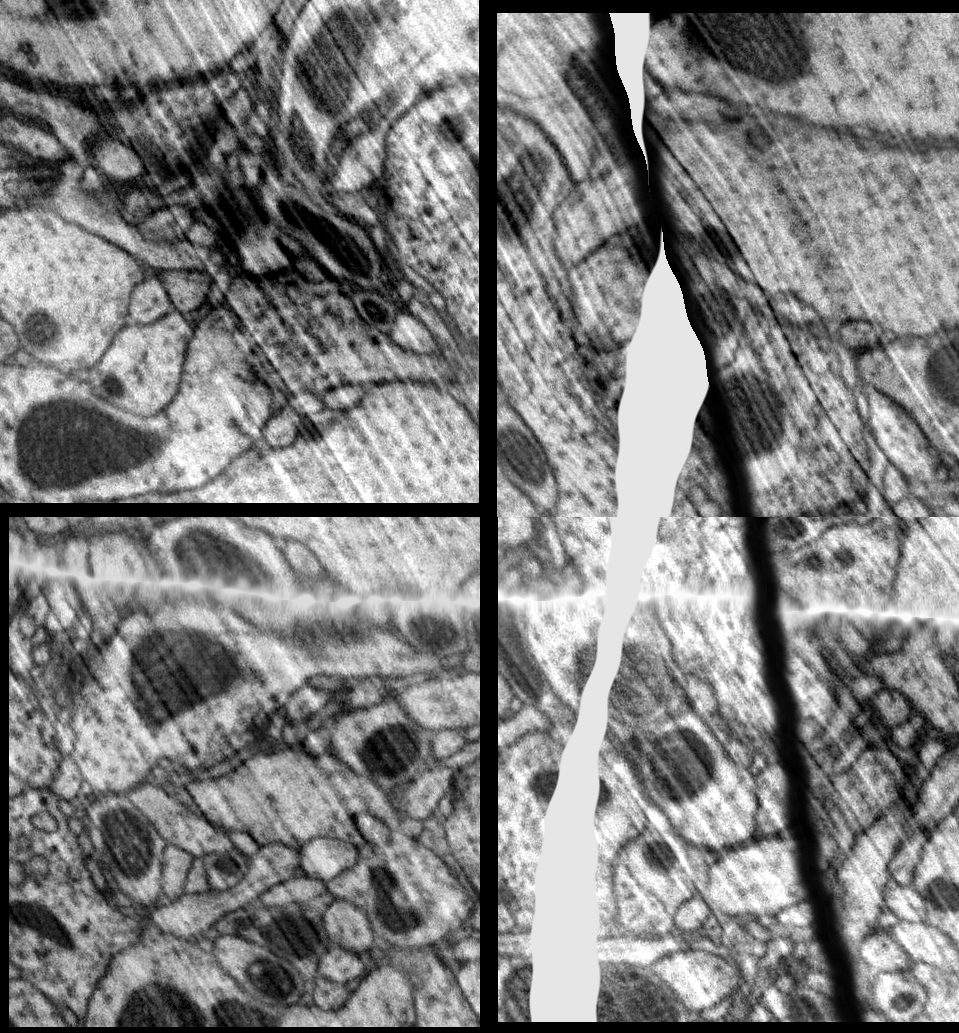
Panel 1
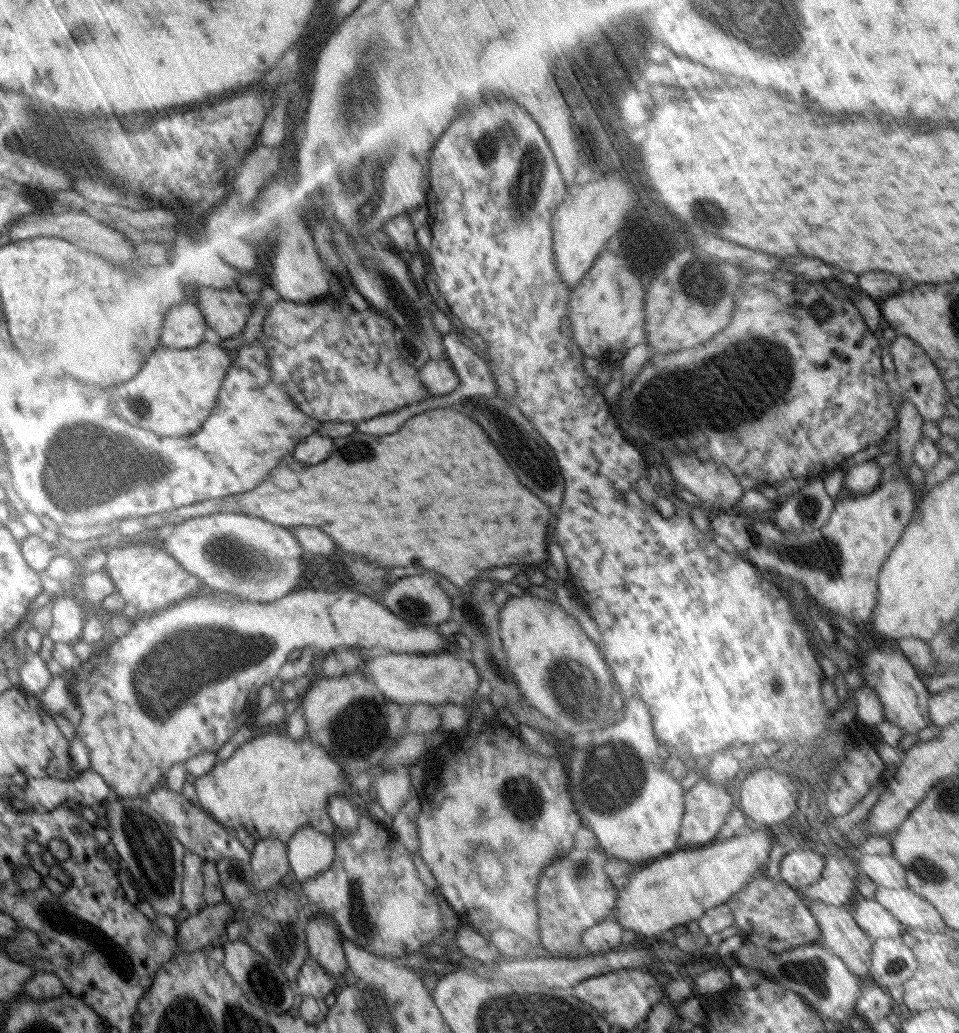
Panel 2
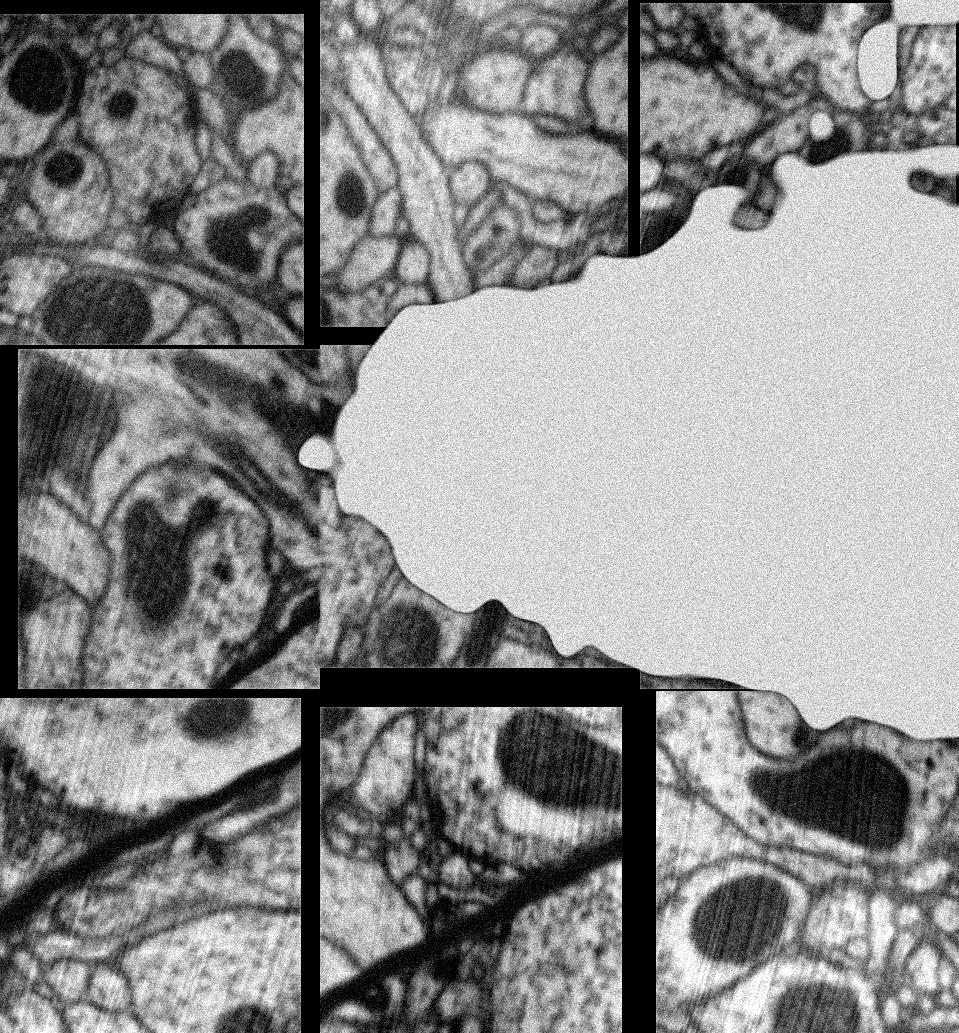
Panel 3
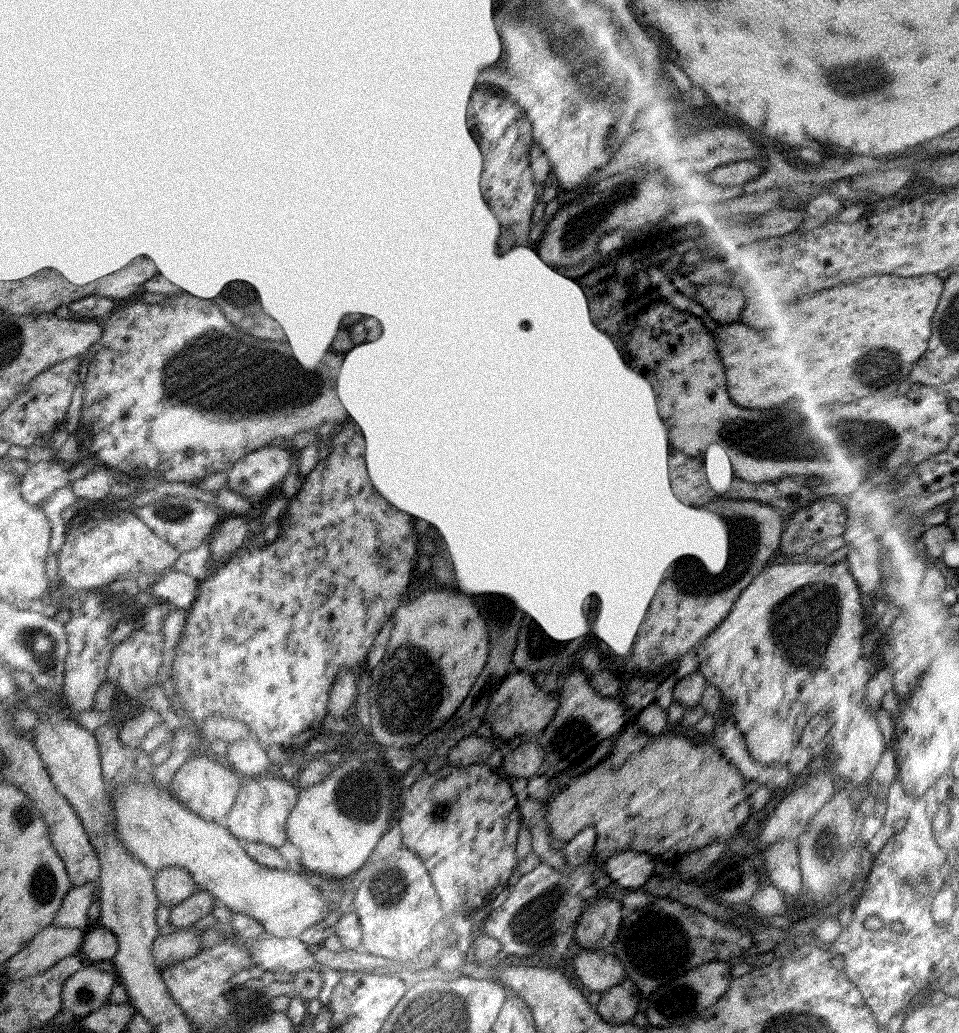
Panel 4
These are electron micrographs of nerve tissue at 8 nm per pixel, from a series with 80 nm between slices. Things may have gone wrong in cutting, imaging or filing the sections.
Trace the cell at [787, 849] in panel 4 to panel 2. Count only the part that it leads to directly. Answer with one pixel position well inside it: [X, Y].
[192, 891]

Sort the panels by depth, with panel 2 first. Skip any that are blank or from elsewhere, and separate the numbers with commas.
2, 1, 3, 4

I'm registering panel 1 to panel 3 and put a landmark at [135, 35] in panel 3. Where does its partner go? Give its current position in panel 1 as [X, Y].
[541, 717]

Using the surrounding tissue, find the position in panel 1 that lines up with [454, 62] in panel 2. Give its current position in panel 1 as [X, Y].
[441, 28]

